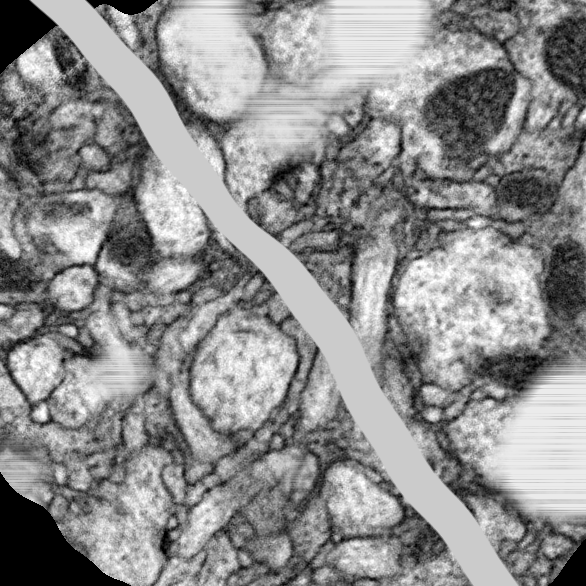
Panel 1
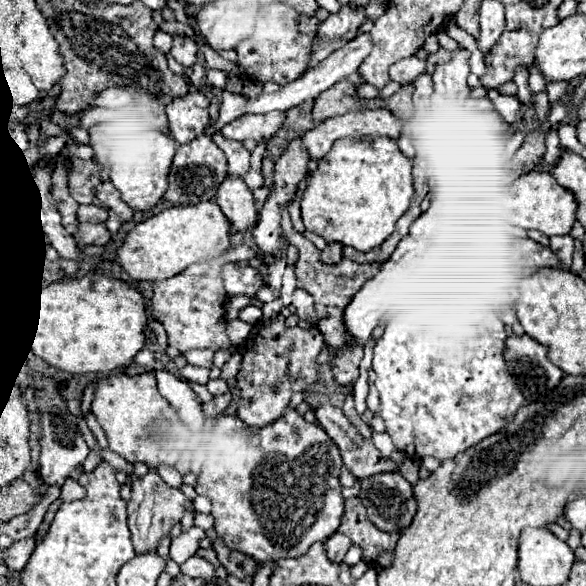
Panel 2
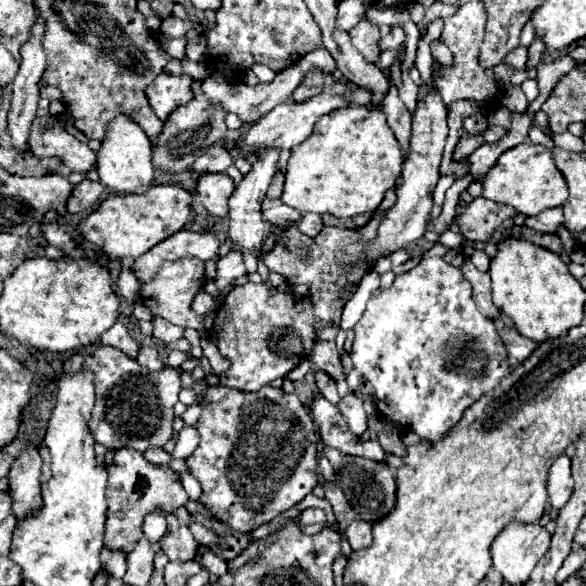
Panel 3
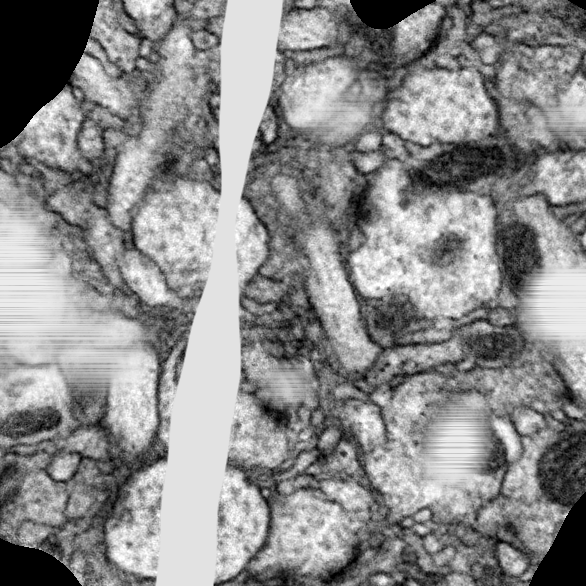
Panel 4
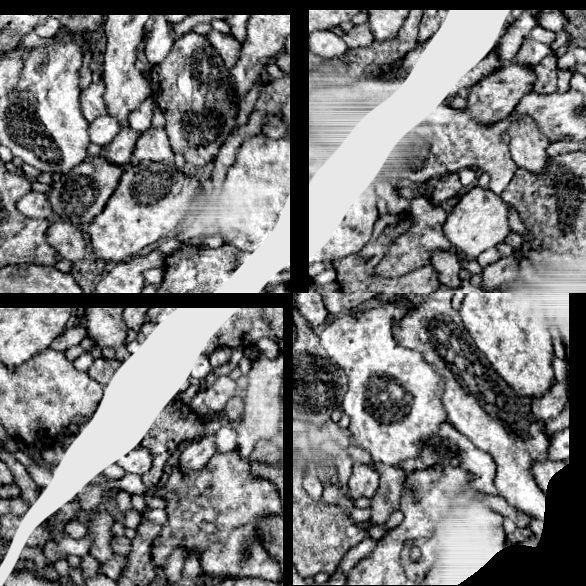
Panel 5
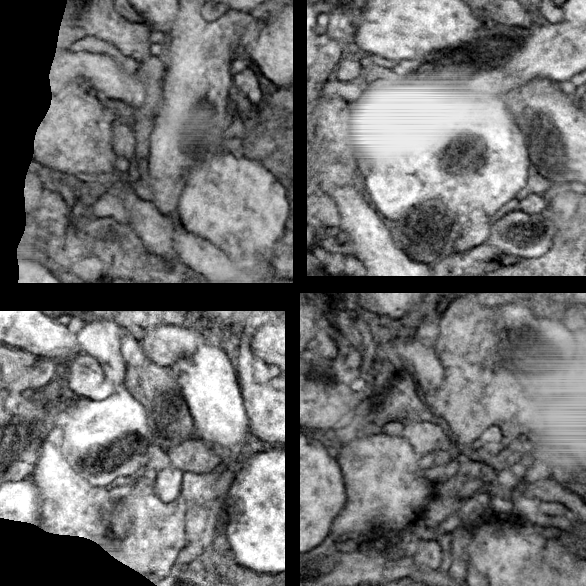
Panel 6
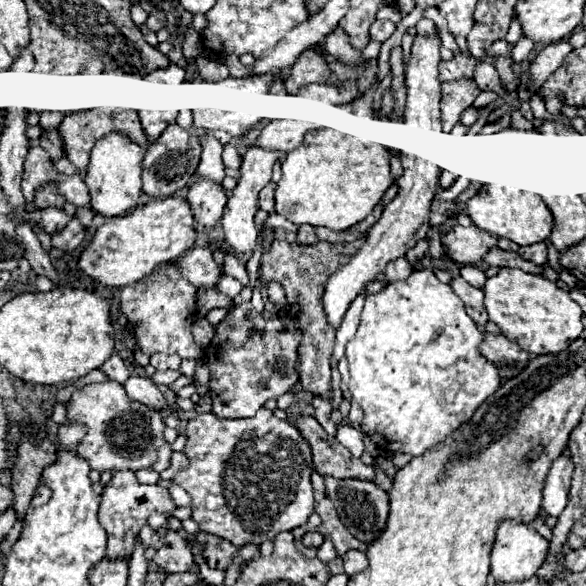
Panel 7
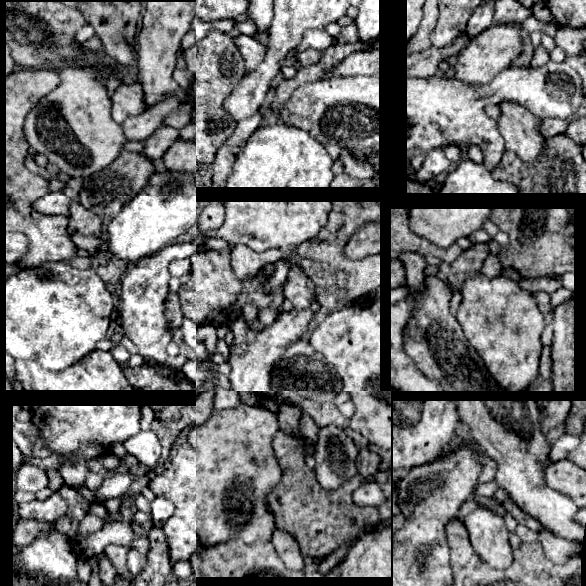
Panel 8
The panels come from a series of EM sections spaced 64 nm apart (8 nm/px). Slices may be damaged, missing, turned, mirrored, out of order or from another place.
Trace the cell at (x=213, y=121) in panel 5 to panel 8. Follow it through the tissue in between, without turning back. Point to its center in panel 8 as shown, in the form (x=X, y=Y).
(x=203, y=84)

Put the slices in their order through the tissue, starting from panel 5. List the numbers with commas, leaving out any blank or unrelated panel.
5, 8, 6, 4, 1, 2, 7, 3

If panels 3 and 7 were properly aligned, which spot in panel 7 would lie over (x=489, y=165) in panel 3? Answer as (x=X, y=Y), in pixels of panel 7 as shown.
(x=481, y=191)

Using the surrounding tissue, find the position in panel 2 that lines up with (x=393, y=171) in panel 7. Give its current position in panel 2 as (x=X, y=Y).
(x=422, y=183)

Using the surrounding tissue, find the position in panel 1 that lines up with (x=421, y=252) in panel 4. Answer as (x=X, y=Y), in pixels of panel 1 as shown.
(x=467, y=296)

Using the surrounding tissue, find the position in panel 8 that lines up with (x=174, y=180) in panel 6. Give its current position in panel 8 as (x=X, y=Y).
(x=294, y=112)

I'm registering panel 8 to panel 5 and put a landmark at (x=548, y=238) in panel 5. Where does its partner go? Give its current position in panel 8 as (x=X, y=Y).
(x=515, y=238)

